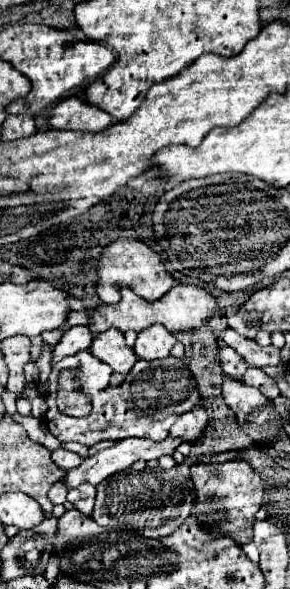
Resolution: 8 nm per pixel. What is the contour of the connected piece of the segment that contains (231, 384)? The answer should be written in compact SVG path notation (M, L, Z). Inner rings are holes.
M223 376L221 396L223 396L225 404L235 412L239 426L245 424L247 414L251 414L255 408L263 408L263 406L271 404L257 388L245 386L245 382L233 380L229 376Z

